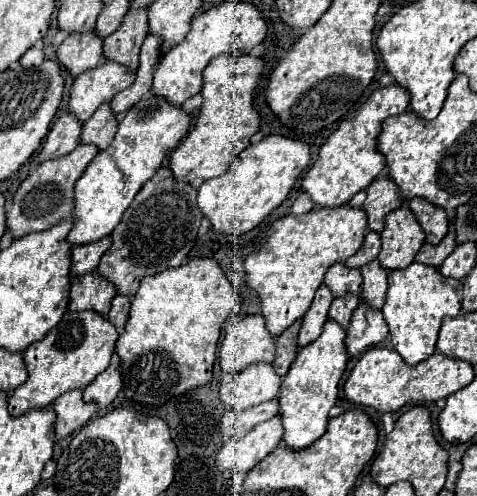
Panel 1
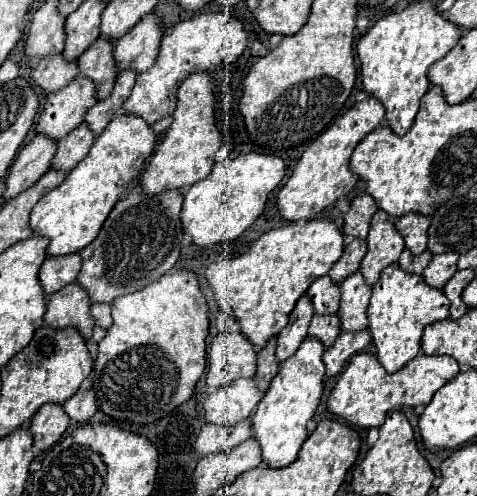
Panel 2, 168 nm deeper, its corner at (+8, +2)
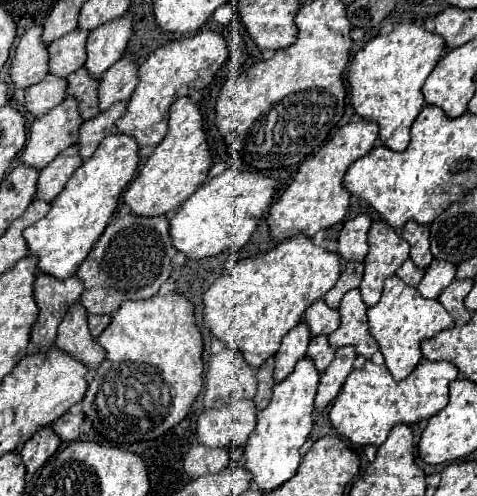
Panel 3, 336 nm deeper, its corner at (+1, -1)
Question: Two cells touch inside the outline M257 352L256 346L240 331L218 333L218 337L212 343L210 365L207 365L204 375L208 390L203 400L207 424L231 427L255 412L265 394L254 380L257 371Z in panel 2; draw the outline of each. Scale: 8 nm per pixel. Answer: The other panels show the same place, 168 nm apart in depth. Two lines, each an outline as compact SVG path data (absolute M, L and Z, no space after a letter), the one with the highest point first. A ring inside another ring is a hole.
M242 332L218 333L210 351L205 385L208 393L228 385L235 379L254 378L257 371L257 352L253 343Z
M254 378L235 379L207 393L203 400L207 424L231 427L248 418L257 409L265 392L258 387Z

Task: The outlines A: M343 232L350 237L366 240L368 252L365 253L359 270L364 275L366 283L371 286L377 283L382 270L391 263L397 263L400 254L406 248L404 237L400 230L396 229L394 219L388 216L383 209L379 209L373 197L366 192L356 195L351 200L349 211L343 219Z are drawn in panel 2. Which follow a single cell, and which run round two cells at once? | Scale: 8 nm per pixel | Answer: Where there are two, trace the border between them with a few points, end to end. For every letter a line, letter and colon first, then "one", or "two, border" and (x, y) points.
A: two, border (378, 208), (370, 219), (369, 230), (365, 238)

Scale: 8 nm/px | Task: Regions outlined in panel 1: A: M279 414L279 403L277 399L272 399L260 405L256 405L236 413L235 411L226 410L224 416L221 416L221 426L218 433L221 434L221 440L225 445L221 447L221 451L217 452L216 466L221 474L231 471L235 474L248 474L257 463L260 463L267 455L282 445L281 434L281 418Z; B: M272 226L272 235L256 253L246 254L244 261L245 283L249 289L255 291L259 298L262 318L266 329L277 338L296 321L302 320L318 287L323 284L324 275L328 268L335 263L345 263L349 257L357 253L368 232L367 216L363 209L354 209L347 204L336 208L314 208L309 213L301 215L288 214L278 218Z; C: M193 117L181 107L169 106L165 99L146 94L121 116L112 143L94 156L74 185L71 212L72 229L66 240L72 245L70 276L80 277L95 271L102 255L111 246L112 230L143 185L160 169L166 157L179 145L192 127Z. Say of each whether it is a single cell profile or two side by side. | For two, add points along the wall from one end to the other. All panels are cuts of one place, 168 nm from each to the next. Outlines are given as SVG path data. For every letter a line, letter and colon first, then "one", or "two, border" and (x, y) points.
A: two, border (277, 416), (274, 415), (266, 421), (260, 422), (245, 435), (225, 443)
B: one
C: two, border (108, 236), (90, 242), (73, 246)

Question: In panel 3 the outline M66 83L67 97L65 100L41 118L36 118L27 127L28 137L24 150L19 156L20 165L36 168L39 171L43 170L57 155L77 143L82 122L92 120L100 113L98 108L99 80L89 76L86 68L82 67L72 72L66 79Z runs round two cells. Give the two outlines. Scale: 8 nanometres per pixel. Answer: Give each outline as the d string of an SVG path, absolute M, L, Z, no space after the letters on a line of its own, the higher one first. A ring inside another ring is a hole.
M82 67L72 72L66 79L66 95L78 100L79 117L83 121L92 120L100 113L98 108L99 80L89 76L87 69Z
M65 97L65 100L58 106L51 109L41 118L36 118L32 124L27 127L27 141L24 150L20 153L20 165L43 170L47 164L51 163L57 155L64 152L69 146L75 145L79 139L79 128L83 120L79 117L78 100L73 97Z

